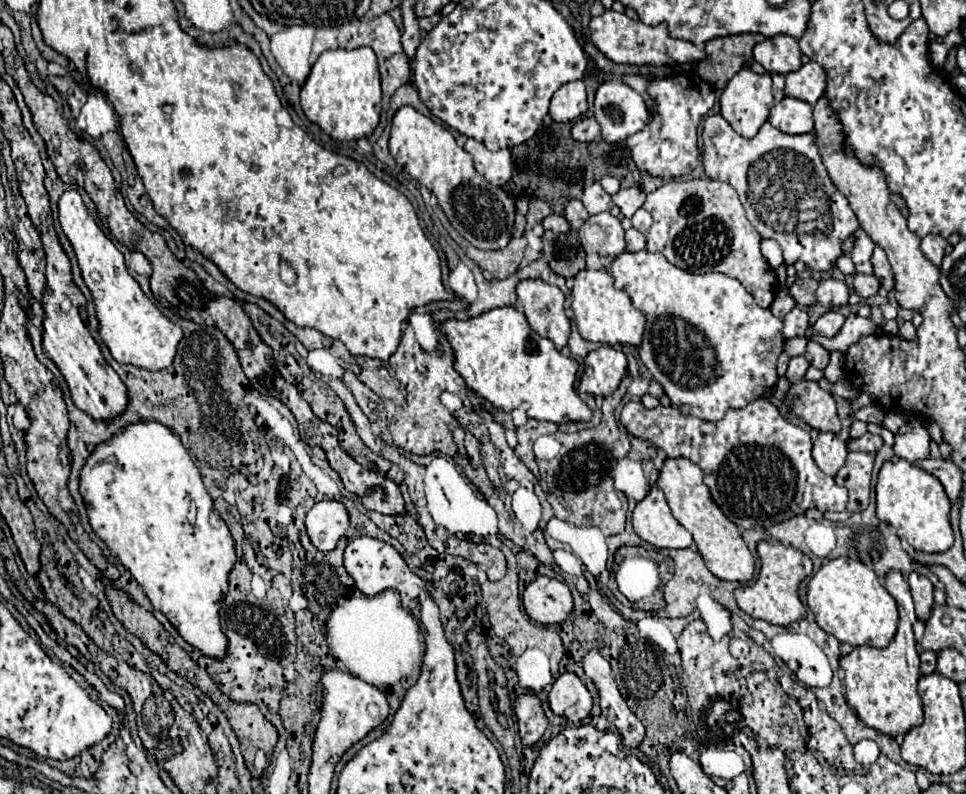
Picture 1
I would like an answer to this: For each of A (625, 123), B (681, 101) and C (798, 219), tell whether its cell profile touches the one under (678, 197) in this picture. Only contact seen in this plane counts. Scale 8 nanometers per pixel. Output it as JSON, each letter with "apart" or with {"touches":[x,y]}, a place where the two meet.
{"A":"apart","B":{"touches":[672,178]},"C":{"touches":[740,202]}}

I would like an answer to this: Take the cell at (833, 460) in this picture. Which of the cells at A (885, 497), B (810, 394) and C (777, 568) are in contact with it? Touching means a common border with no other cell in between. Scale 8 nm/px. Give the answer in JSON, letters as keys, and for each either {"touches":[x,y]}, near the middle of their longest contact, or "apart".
{"A":"apart","B":{"touches":[829,431]},"C":"apart"}

